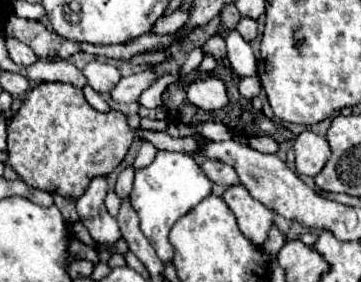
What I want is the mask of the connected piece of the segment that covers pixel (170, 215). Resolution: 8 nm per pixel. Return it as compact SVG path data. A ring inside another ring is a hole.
M158 150L154 162L136 172L130 202L140 218L142 234L150 240L162 262L172 262L174 258L174 246L168 242L168 234L174 222L178 222L188 210L192 210L200 200L204 200L210 194L212 194L212 182L200 170L196 160L184 152Z

